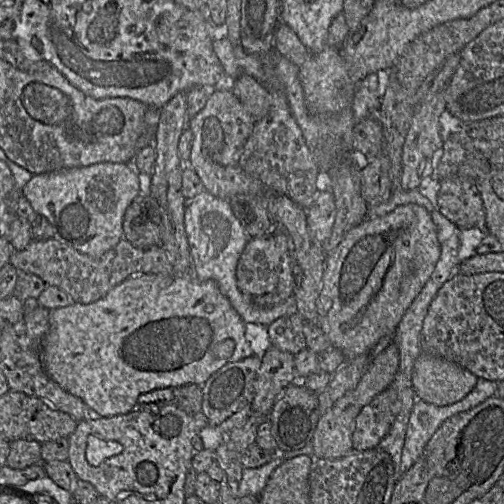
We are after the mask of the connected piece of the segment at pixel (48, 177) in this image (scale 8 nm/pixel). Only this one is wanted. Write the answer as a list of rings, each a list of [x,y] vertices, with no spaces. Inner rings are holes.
[[[101,162],[34,175],[22,194],[54,227],[54,238],[83,254],[100,257],[123,238],[125,212],[140,193],[139,173],[130,164]]]

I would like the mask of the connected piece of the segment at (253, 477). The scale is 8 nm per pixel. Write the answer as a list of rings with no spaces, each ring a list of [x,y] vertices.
[[[311,442],[298,450],[280,452],[271,462],[258,468],[245,468],[242,473],[242,480],[238,489],[239,498],[245,496],[259,497],[266,486],[272,472],[279,467],[285,460],[300,455],[314,457],[314,449]]]

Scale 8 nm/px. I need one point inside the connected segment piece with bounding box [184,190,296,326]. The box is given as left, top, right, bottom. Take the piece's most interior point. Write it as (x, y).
(216, 238)

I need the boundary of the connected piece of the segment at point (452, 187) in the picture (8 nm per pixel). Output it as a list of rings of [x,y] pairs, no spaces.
[[[463,177],[440,180],[435,207],[458,228],[478,228],[488,234],[484,205],[475,180]]]

